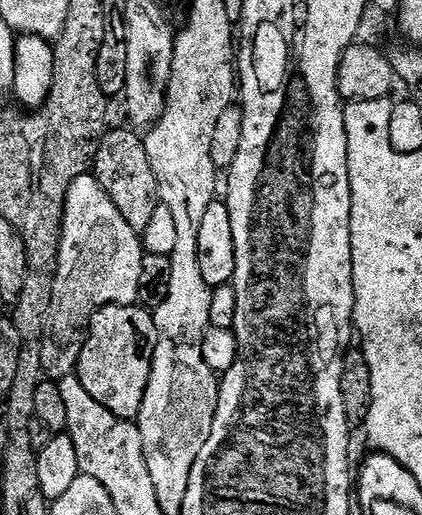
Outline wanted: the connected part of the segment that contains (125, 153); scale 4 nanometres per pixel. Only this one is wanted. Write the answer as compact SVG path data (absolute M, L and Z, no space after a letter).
M109 128L105 132L96 152L94 175L102 191L114 199L114 207L122 211L122 219L126 219L126 223L130 223L136 233L143 235L150 218L154 216L156 206L161 204L160 192L154 179L154 167L150 167L150 159L146 159L144 137L136 134L139 132L135 128L127 128Z

